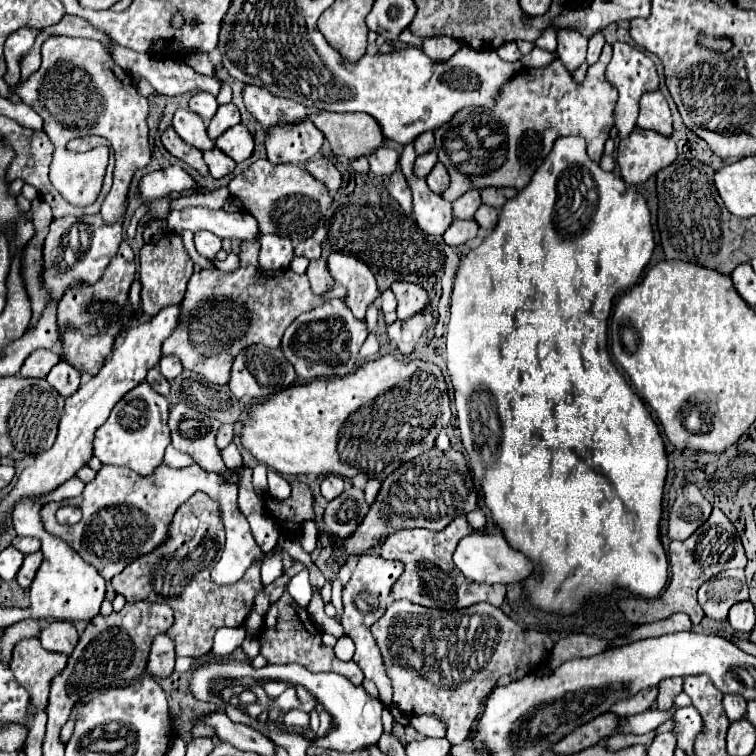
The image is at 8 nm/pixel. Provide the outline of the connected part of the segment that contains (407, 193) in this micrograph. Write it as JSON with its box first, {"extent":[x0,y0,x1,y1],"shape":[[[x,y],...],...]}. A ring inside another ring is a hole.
{"extent":[388,167,412,214],"shape":[[[400,167],[390,176],[388,192],[390,192],[390,196],[400,204],[400,207],[404,208],[404,213],[410,214],[412,212],[412,193]]]}

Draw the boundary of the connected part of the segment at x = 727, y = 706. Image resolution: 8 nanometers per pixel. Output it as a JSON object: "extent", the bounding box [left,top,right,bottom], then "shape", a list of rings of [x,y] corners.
{"extent":[724,696,746,722],"shape":[[[724,696],[724,710],[730,722],[742,720],[746,716],[746,700],[742,700],[742,696]]]}

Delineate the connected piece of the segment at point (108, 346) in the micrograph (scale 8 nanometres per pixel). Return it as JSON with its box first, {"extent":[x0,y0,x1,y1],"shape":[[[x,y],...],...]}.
{"extent":[58,242,136,374],"shape":[[[122,242],[118,254],[112,258],[104,276],[96,284],[92,286],[84,284],[74,290],[66,290],[66,296],[58,306],[58,324],[66,328],[66,332],[62,332],[64,334],[62,356],[80,372],[96,374],[100,370],[102,362],[108,358],[112,350],[116,334],[128,322],[128,316],[132,312],[128,304],[128,290],[134,282],[134,274],[136,274],[134,252],[128,242]]]}

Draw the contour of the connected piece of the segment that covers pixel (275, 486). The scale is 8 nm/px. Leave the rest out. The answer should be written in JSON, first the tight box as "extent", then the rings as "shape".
{"extent":[268,470,292,500],"shape":[[[268,470],[268,492],[276,500],[286,500],[292,494],[290,482],[276,470]]]}

